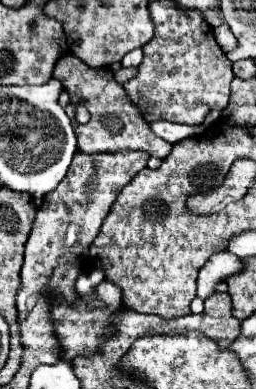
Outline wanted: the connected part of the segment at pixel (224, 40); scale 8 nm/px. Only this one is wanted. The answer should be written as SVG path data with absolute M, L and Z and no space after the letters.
M225 23L215 28L213 32L216 42L224 52L228 53L237 47L237 40Z

